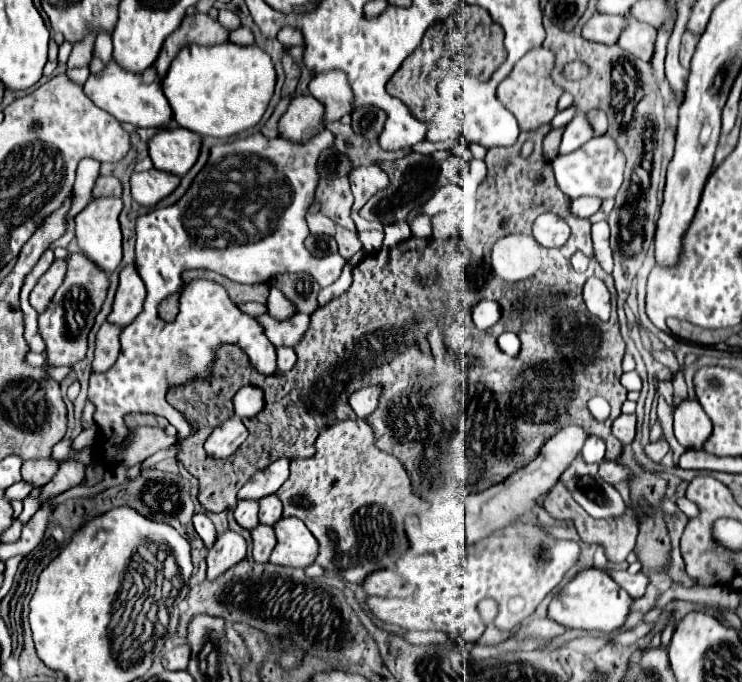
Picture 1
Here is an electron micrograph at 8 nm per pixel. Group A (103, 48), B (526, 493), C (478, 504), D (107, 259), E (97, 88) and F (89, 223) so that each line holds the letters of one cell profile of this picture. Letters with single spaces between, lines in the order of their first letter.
A
B C
D F
E

